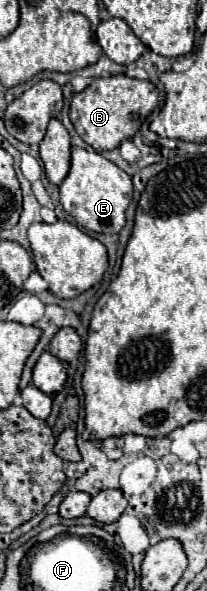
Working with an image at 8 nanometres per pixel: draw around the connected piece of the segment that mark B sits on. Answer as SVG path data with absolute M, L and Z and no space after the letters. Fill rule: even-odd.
M117 74L109 78L95 78L87 90L73 94L69 118L77 134L97 152L113 150L119 148L123 140L133 138L139 132L141 124L153 112L157 102L159 102L159 92L153 82L135 80L125 74Z

